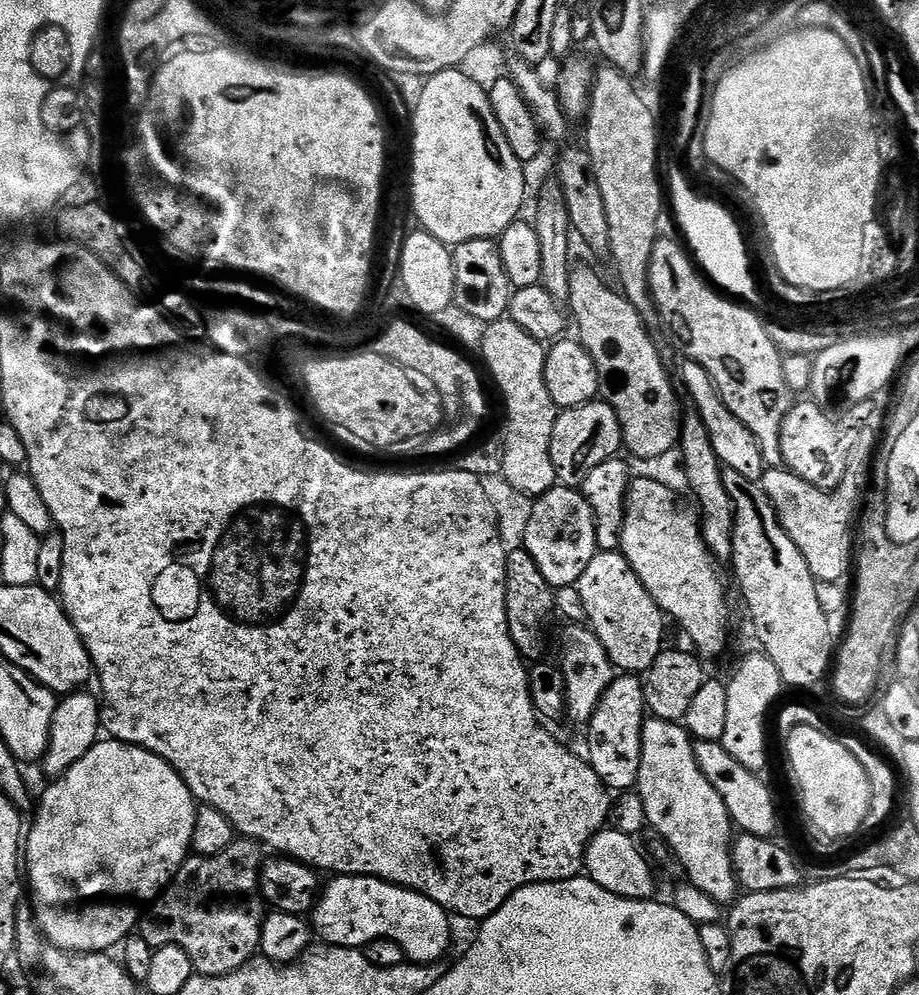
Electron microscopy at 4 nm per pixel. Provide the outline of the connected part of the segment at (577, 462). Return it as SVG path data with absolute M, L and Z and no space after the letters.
M603 398L563 409L554 422L554 434L550 434L550 462L554 462L556 479L565 488L579 489L586 482L590 470L613 459L621 448L618 414L614 414Z

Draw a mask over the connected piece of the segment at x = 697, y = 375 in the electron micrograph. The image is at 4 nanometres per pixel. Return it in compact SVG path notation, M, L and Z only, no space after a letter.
M685 359L683 363L684 365L680 368L680 376L684 379L689 394L692 395L691 407L702 418L708 431L710 446L714 446L714 454L719 458L721 465L724 468L735 470L737 474L742 474L742 478L750 478L759 482L764 477L766 465L754 434L750 434L750 430L746 430L746 426L742 426L742 422L738 422L738 418L730 414L730 410L726 410L726 402L722 402L710 374L706 374L706 370L698 366L698 362Z

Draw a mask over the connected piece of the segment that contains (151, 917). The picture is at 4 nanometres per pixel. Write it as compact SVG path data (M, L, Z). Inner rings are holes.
M237 838L222 854L213 856L189 855L177 870L168 887L147 905L138 924L138 935L150 942L153 950L162 946L178 946L186 950L192 970L198 976L225 976L238 970L257 955L260 935L266 915L264 896L260 893L260 870L266 852L255 840Z

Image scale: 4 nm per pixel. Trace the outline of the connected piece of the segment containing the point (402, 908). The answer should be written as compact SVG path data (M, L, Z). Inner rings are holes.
M333 875L332 880L323 885L316 901L316 907L310 913L310 924L315 935L325 944L337 944L343 948L363 949L364 945L375 940L398 942L402 946L405 957L413 964L434 964L443 961L448 947L452 944L452 924L449 913L444 911L438 902L429 896L403 888L400 884L391 884L373 876L341 876Z

